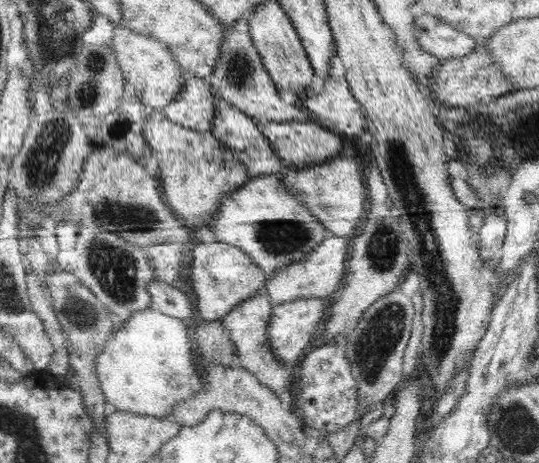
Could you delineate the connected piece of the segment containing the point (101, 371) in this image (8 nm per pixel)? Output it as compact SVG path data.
M149 308L133 312L129 320L123 322L125 330L118 330L114 336L103 344L103 352L95 358L95 371L99 377L99 384L109 407L114 410L132 412L141 416L168 418L173 412L173 406L185 402L195 396L197 385L199 356L193 352L191 323L184 322L174 316L167 316L157 308Z

